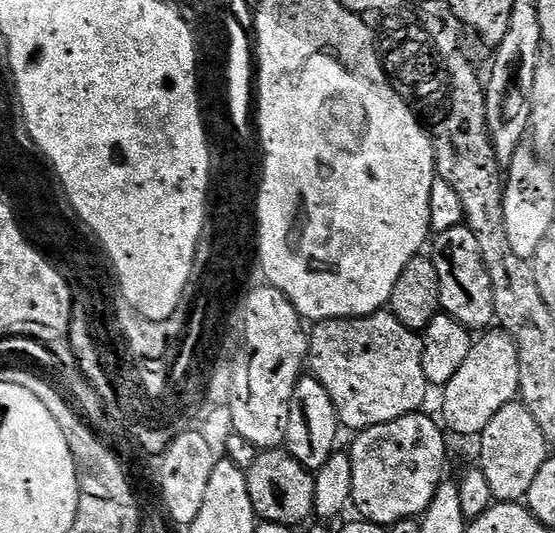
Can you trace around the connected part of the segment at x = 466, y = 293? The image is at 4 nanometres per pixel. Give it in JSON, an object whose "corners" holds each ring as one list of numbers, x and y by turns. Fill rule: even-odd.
{"corners":[[456,226,435,234,432,247,433,243,432,260,439,277,441,310,470,328,471,332,485,332,495,322,492,277,488,277,484,257,480,257,480,245,476,242,476,233,472,233,472,229,468,226]]}

